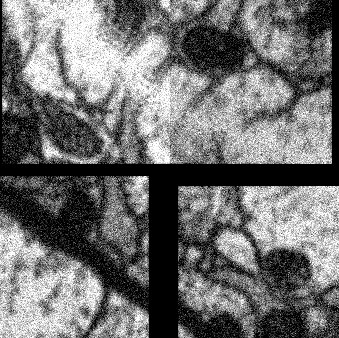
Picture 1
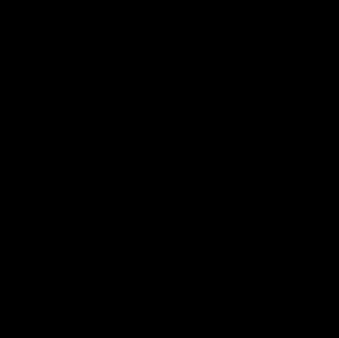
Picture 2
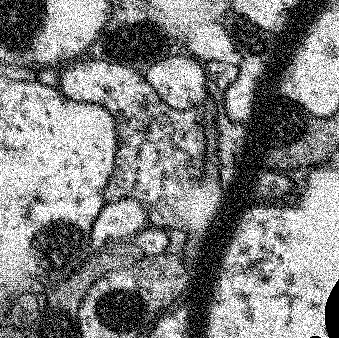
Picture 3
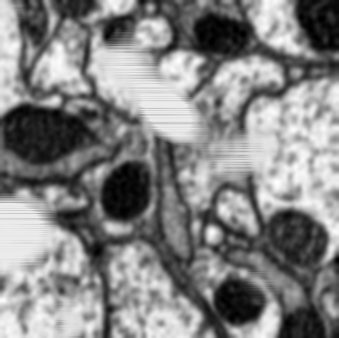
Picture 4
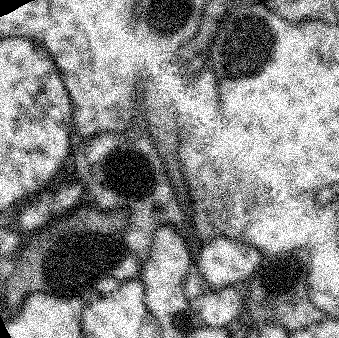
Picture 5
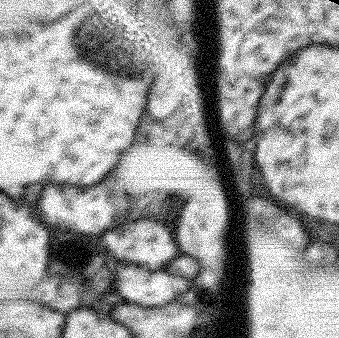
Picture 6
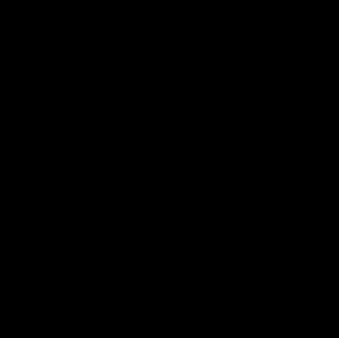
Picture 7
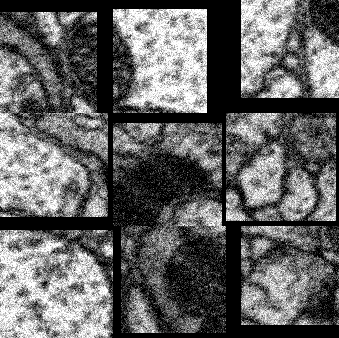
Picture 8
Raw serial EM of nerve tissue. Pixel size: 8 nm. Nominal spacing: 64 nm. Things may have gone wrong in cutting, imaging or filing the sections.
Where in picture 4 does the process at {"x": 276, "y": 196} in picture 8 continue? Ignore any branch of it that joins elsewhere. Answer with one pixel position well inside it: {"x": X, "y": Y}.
{"x": 179, "y": 71}

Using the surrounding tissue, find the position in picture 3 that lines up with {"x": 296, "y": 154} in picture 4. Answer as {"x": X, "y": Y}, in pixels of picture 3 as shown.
{"x": 63, "y": 162}

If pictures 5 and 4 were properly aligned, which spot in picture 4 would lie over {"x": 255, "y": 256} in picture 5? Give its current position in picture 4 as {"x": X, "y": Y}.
{"x": 206, "y": 64}

